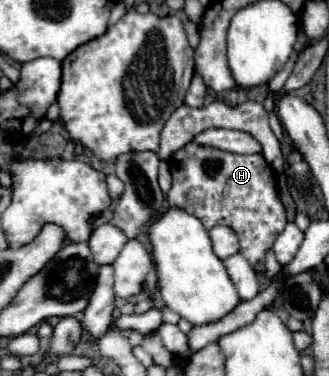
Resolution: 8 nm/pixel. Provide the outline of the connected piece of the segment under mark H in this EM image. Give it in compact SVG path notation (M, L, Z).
M188 143L172 155L170 173L172 189L166 195L170 207L180 207L198 217L206 229L212 229L218 223L234 229L240 241L240 253L258 273L264 273L264 255L272 249L276 237L288 223L276 191L274 171L264 155L238 155Z

